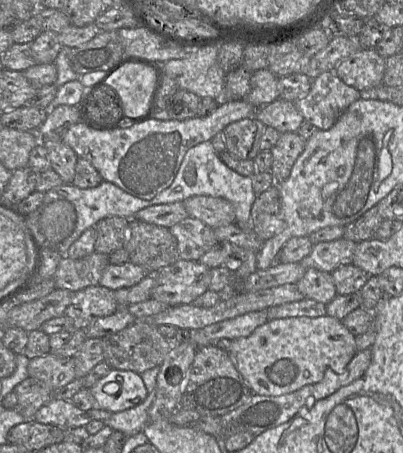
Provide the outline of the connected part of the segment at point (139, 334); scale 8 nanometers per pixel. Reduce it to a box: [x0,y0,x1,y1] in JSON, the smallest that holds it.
[103,321,173,374]

